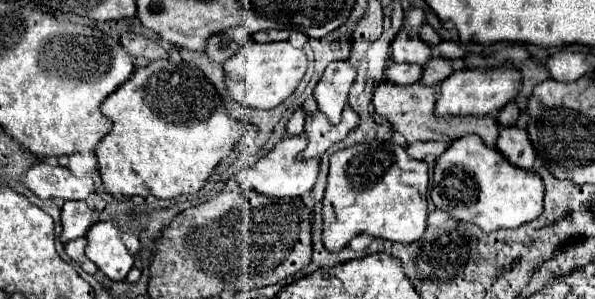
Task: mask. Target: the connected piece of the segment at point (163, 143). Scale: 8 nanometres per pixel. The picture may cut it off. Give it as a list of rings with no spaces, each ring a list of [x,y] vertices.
[[[165,59],[153,61],[145,67],[139,67],[133,73],[133,79],[123,83],[113,91],[107,101],[103,101],[101,111],[113,121],[113,129],[99,141],[95,155],[99,159],[99,173],[105,185],[105,191],[111,195],[153,195],[159,199],[173,199],[185,193],[197,193],[209,179],[211,171],[233,151],[241,141],[245,131],[257,131],[257,125],[243,123],[231,117],[221,101],[221,95],[211,85],[211,81],[195,67],[187,69],[187,63],[171,65]]]

